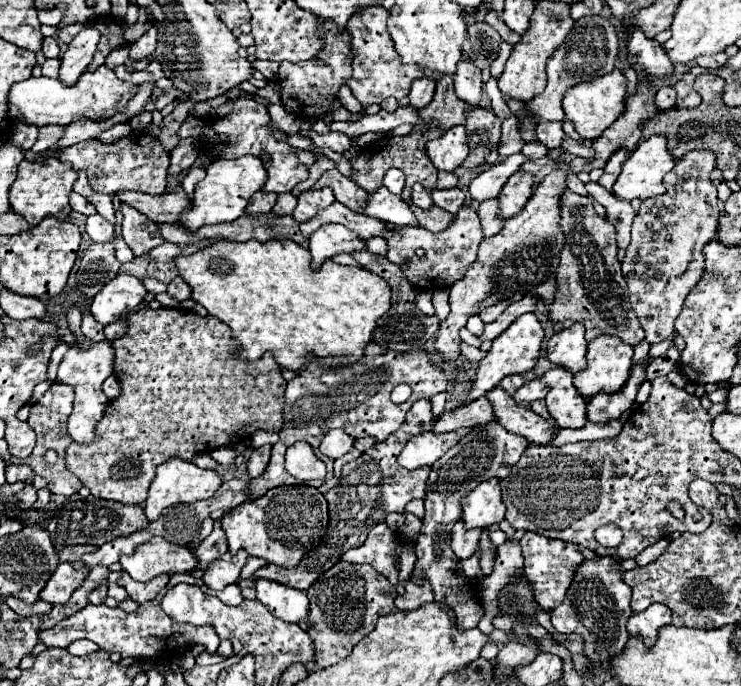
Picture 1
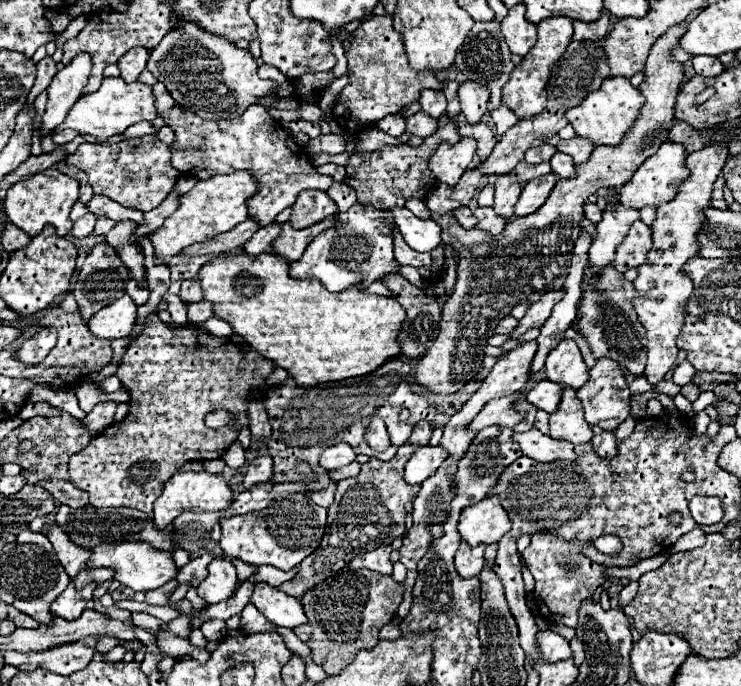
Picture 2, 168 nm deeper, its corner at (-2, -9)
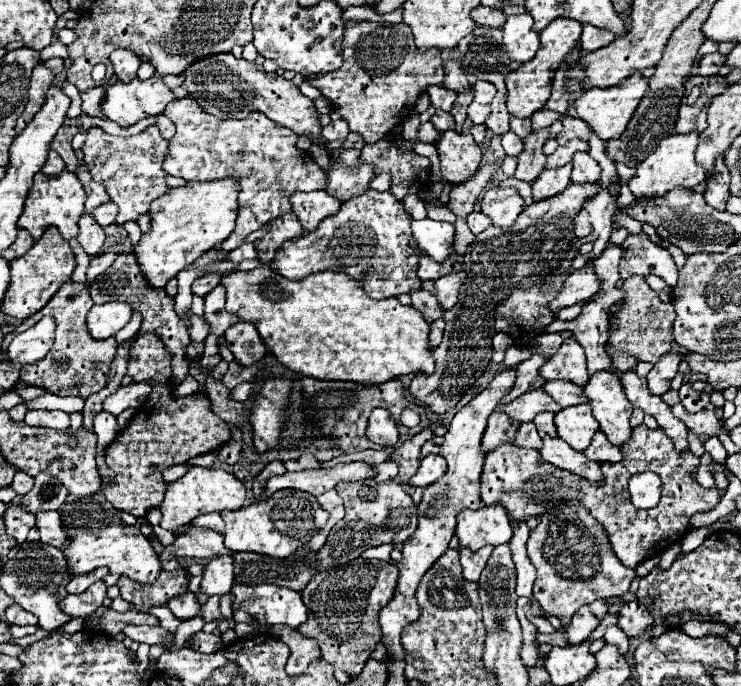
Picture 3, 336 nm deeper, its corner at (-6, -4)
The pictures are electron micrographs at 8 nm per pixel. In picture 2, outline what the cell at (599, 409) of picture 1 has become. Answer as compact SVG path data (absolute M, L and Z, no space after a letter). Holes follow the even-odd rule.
M592 427L592 431L592 449L596 451L596 455L604 459L616 457L616 437L610 431L600 431L600 427Z

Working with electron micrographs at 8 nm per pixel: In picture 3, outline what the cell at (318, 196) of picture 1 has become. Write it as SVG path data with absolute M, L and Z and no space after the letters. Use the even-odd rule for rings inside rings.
M316 190L316 192L296 192L290 198L292 202L292 212L298 216L300 224L304 230L316 230L322 218L330 216L340 208L340 200L330 196L326 190Z

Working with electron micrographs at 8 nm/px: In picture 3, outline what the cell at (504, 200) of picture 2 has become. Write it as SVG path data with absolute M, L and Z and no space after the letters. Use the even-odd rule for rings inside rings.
M548 128L532 132L530 136L524 138L524 150L518 156L518 168L514 178L524 182L532 182L538 178L546 162L546 156L542 154L542 144L546 142L546 138L548 138Z

